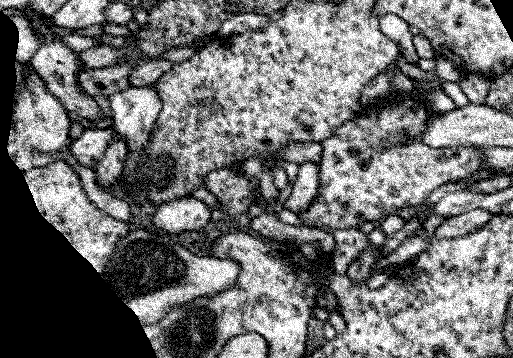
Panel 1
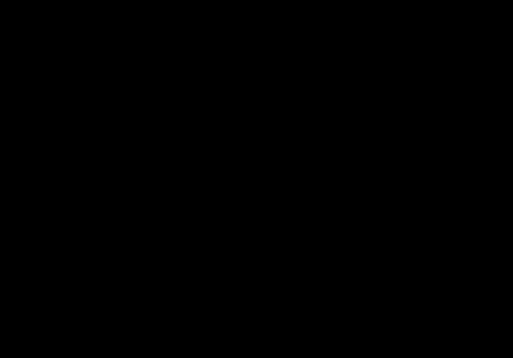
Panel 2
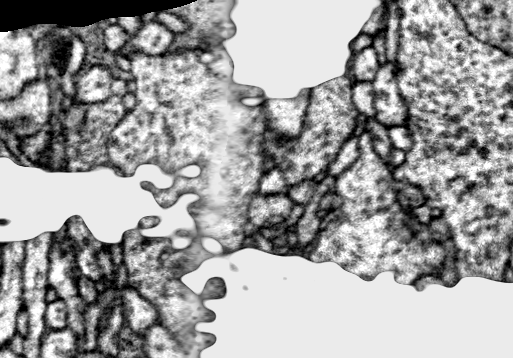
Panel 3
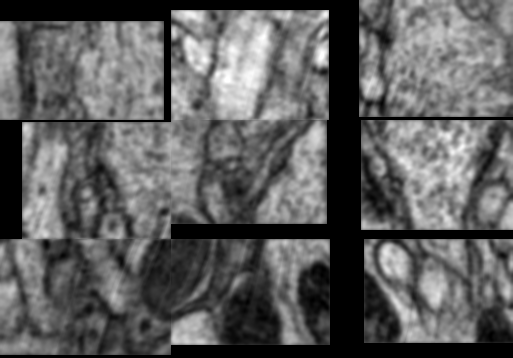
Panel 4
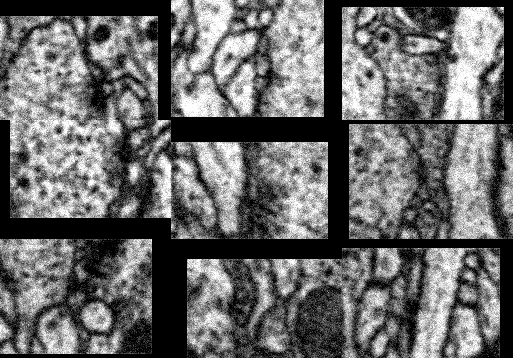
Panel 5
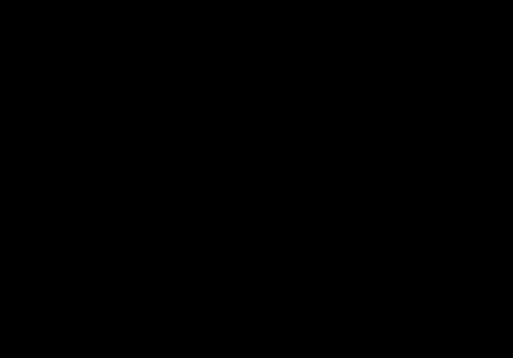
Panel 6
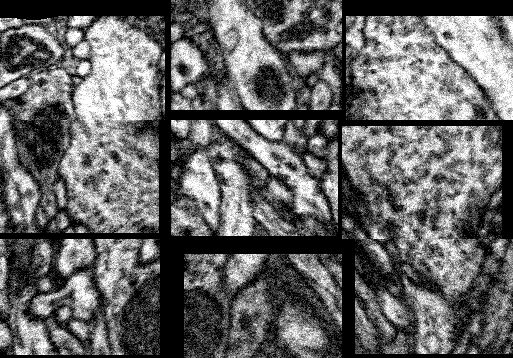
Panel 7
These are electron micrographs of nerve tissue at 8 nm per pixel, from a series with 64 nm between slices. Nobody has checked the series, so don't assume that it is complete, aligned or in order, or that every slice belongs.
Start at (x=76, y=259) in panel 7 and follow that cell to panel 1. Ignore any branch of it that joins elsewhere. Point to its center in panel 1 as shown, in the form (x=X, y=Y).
(x=134, y=110)

